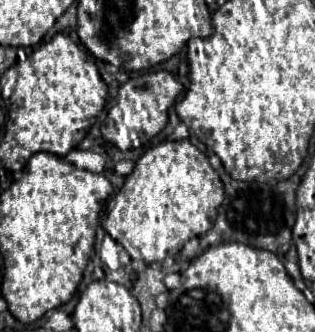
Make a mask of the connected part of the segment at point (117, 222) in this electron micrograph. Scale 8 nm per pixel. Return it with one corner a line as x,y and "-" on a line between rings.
180,122
174,128
174,140
180,142
164,142
154,148
150,148
134,166
134,172
126,176
124,186
114,198
114,208
107,214
104,220
104,230
120,242
120,236
126,238
134,248
140,250
142,260
146,264
162,262
168,254
178,254
182,246
192,236
202,236
214,226
218,208
224,200
224,184
220,182
220,176
210,166
206,154
202,154
188,138
188,128

